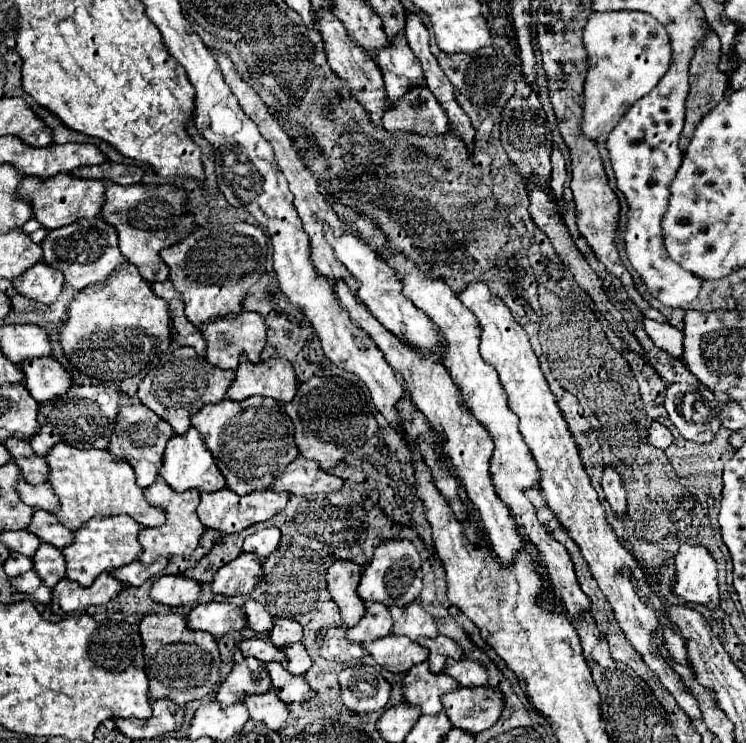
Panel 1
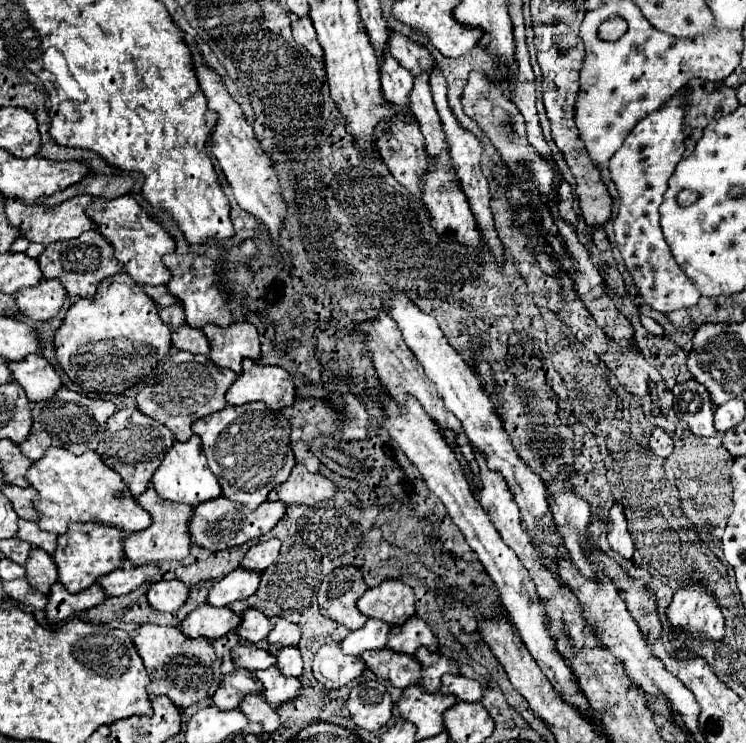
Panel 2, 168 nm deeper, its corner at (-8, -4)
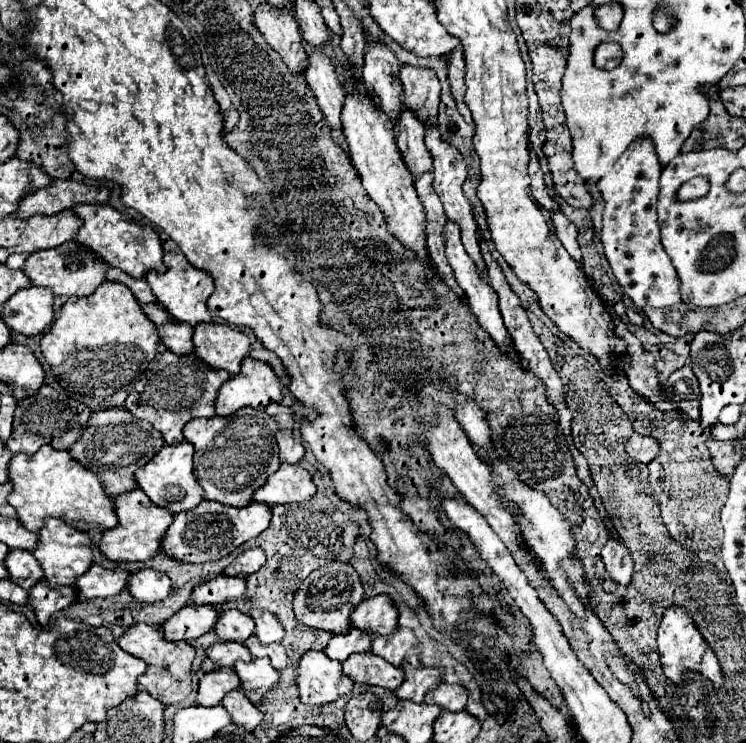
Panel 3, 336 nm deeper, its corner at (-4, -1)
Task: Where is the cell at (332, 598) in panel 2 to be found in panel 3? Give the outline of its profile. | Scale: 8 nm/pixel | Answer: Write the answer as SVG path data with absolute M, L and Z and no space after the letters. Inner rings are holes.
M332 561L314 573L310 573L296 591L294 611L300 623L332 633L346 633L350 629L350 613L364 599L364 587L360 575L350 563Z

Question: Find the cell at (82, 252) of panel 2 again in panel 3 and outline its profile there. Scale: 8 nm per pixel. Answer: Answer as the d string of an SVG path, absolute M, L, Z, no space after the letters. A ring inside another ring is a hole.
M70 239L60 247L32 253L22 269L32 279L34 285L48 287L54 291L54 295L86 297L98 289L98 285L104 281L110 265L104 263L104 259L100 259L98 255L94 255L90 247L84 247L82 243L74 243L74 239Z

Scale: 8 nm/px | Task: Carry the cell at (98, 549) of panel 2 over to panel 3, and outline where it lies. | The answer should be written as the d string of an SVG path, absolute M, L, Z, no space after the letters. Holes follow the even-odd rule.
M46 519L44 529L40 529L40 543L32 551L34 557L40 561L46 581L50 587L60 587L60 585L76 585L78 577L84 575L92 561L92 539L88 533L78 531L64 523L62 519Z

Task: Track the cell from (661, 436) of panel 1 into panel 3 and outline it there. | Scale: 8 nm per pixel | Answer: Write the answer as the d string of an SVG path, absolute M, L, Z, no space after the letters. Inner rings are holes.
M634 433L626 443L626 451L634 461L650 463L660 453L660 443L654 437Z

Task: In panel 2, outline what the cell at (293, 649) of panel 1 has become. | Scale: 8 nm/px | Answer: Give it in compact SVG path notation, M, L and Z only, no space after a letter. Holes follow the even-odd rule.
M286 646L276 652L276 666L286 676L300 676L302 674L302 656L296 646Z

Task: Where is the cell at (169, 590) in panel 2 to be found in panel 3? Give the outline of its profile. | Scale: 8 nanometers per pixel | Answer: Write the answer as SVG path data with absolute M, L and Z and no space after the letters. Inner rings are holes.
M144 569L130 577L128 589L142 603L156 603L170 595L172 581L166 573L160 573L154 569Z

